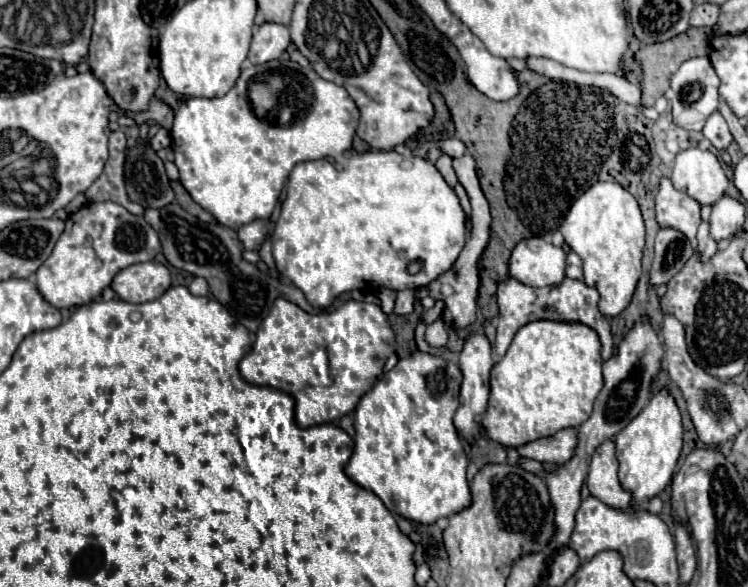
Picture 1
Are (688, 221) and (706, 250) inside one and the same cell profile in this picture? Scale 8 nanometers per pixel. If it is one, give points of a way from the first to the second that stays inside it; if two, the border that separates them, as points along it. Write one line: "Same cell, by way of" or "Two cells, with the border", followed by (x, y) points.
Two cells, with the border (695, 250), (698, 248), (698, 240), (696, 235), (699, 226), (702, 224), (702, 222)

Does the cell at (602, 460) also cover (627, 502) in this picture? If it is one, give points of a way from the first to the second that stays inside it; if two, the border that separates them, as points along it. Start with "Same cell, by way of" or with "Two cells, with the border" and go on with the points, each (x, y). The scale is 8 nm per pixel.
Same cell, by way of (626, 502)

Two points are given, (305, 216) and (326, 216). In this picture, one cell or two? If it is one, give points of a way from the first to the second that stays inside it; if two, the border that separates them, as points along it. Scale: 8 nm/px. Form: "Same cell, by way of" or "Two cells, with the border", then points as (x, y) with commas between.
Same cell, by way of (313, 227)

